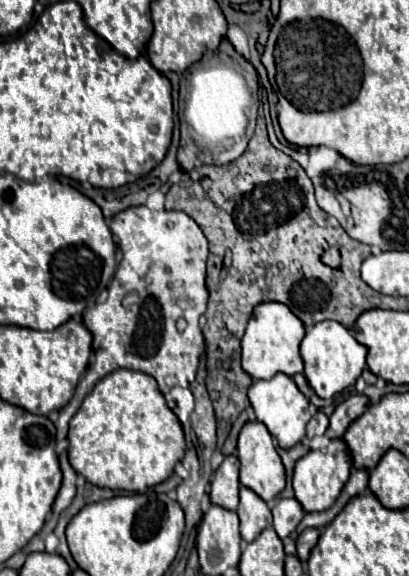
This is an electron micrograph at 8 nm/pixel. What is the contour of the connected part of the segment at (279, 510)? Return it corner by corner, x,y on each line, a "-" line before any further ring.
295,497
277,499
277,503
273,505
271,513
273,513
273,529
277,531
277,535
281,539
285,539
291,531
295,531
295,527
305,517
305,511
303,511
301,503

